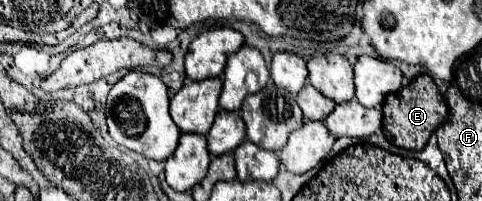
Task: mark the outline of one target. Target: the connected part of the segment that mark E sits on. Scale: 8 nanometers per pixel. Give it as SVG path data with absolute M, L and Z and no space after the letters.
M421 74L411 80L409 86L401 88L395 94L389 94L383 102L383 130L391 144L405 150L423 150L429 136L445 122L449 116L449 108L437 90L433 78L429 74Z

